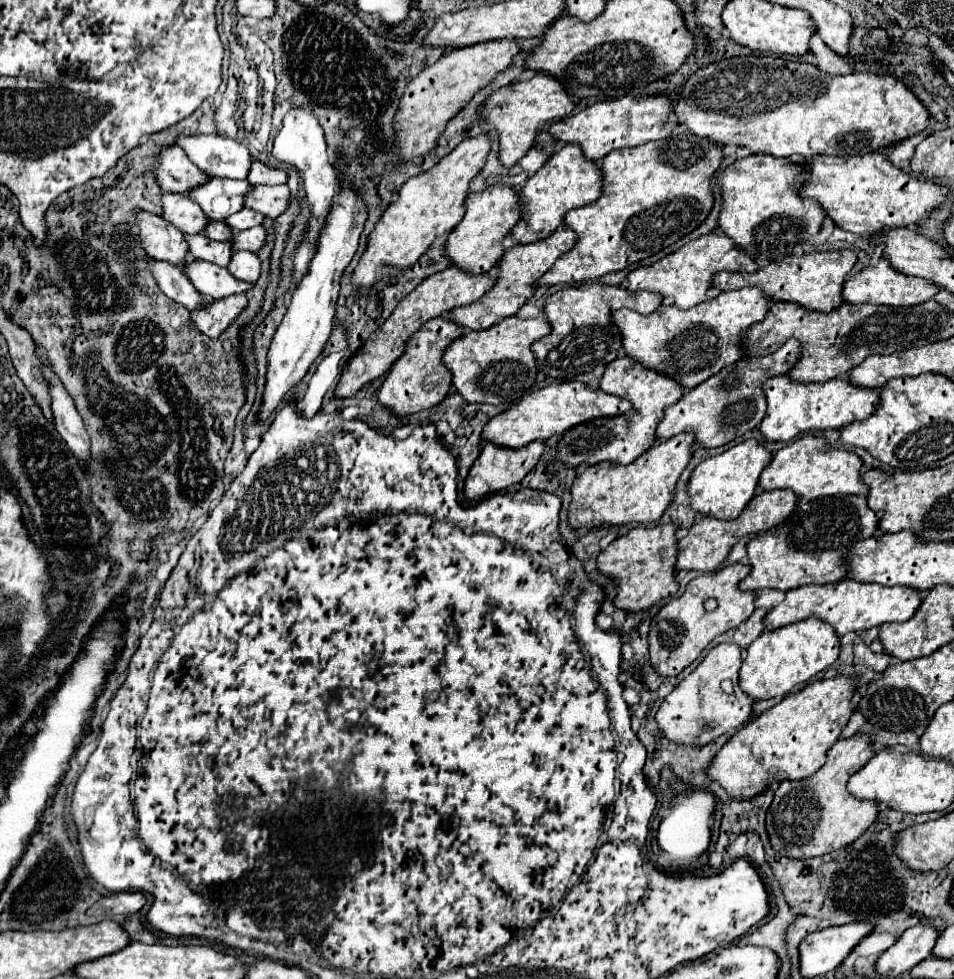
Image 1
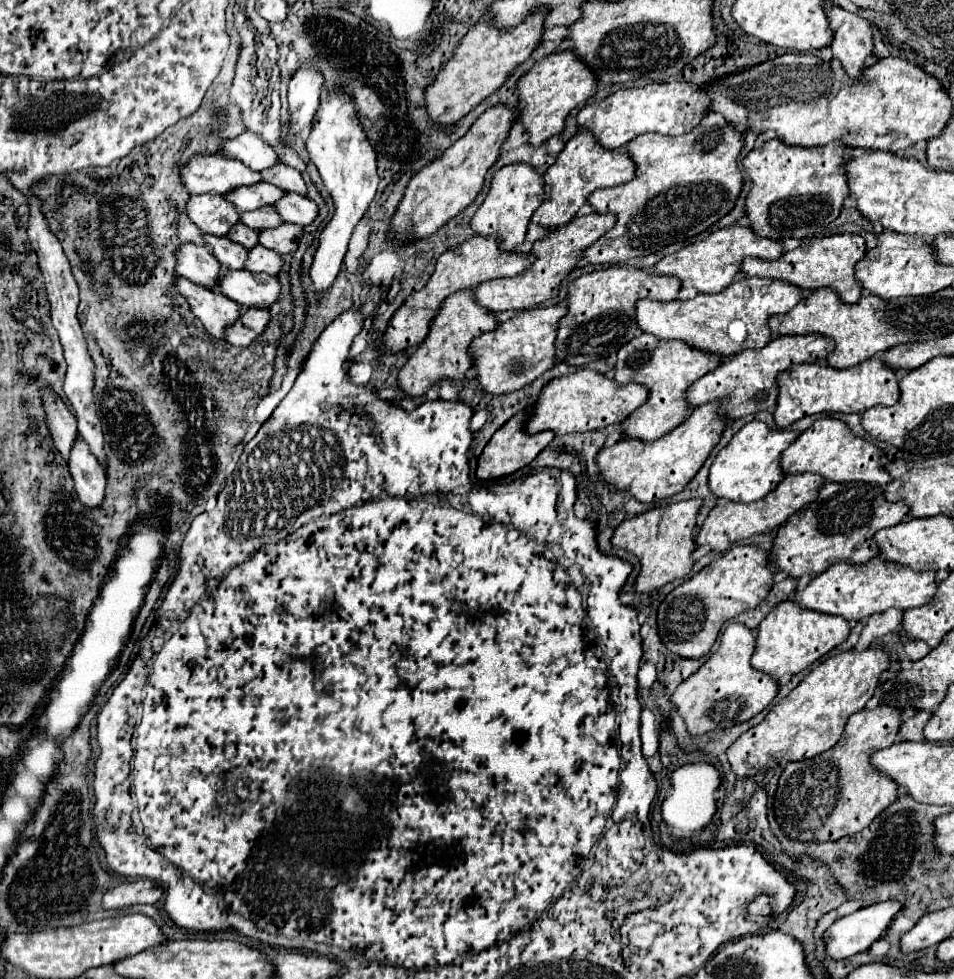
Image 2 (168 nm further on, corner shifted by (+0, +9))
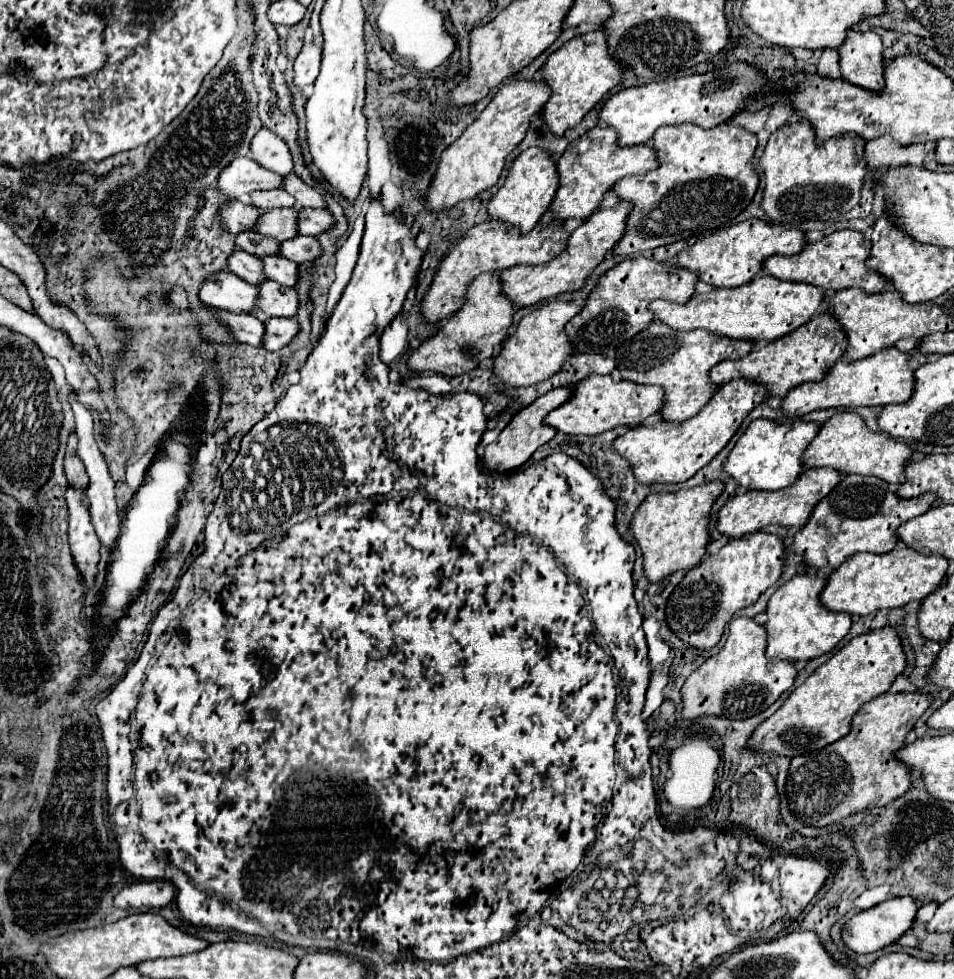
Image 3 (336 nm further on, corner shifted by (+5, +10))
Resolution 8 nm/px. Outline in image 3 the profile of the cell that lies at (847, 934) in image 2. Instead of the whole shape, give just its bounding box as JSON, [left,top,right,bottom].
[842,897,918,953]

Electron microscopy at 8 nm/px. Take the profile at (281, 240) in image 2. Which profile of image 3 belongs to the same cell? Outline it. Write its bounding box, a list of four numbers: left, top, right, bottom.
[278,235,320,263]

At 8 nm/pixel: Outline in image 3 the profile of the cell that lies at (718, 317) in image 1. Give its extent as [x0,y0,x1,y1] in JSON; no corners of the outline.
[650,275,822,341]

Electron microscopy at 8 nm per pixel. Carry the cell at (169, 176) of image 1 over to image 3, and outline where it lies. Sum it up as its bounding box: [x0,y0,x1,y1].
[218,157,282,197]

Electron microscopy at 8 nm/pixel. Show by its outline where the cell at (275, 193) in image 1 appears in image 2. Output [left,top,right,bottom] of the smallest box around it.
[275,192,319,226]

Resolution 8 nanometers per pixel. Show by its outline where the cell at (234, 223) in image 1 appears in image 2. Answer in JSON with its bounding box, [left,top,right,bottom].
[241,206,283,230]

